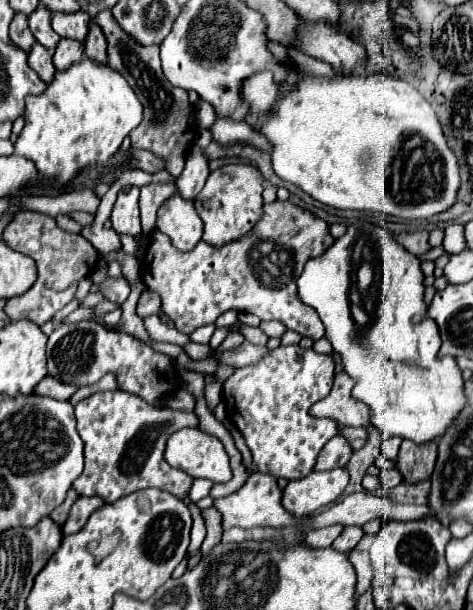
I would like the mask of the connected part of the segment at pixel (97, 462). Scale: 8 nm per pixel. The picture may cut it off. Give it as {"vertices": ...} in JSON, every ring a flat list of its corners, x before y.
{"vertices":[[124,391,94,393,76,403,74,409,86,455,86,467,72,483,72,489,76,489,78,495,100,495,106,503,114,503,120,497,146,487,168,491,180,499,188,495,192,477,170,467,164,461,164,449,168,437,174,431,198,423,194,413,156,409,150,407,144,399,138,399,138,395]]}

